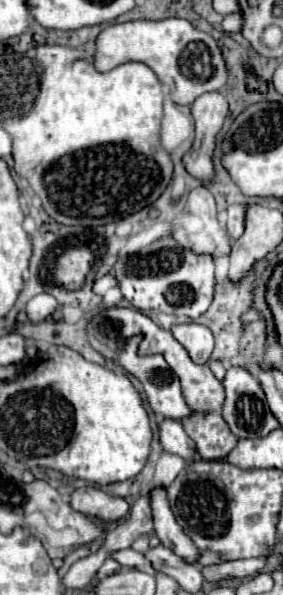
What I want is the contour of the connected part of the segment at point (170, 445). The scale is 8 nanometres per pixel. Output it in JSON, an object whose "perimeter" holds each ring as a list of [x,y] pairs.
{"perimeter":[[[165,418],[159,422],[159,442],[165,452],[177,454],[183,460],[193,460],[195,458],[195,442],[187,436],[179,420]]]}

